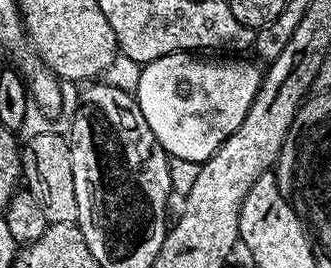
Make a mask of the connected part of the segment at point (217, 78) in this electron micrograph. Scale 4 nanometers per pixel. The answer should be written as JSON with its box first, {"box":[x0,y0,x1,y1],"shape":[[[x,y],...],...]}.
{"box":[134,51,262,161],"shape":[[[188,51],[171,53],[148,62],[140,70],[134,96],[142,115],[146,115],[146,123],[150,123],[150,131],[154,131],[169,158],[208,161],[224,140],[238,131],[242,119],[246,119],[246,111],[250,111],[250,103],[254,103],[254,95],[258,95],[262,69],[255,60],[219,61],[216,57],[219,56],[193,55]]]}

